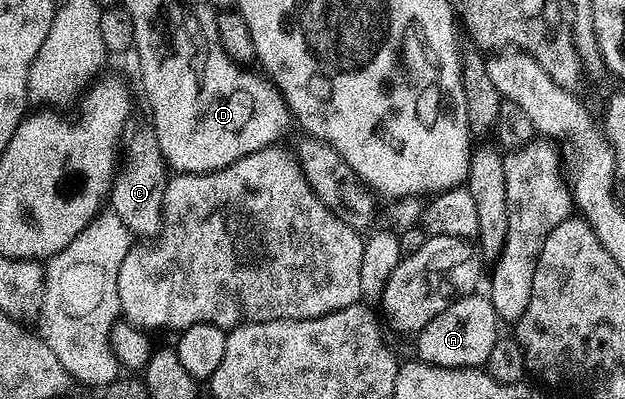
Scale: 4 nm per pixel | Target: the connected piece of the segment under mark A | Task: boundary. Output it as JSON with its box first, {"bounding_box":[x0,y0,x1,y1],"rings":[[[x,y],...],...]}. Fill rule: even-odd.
{"bounding_box":[415,293,501,368],"rings":[[[473,293],[463,296],[459,299],[452,300],[446,310],[438,313],[430,325],[426,325],[415,336],[416,351],[419,362],[429,363],[435,367],[475,367],[483,368],[490,357],[490,349],[494,349],[498,336],[501,334],[501,320],[496,317],[496,310],[492,304],[491,298],[487,294]]]}

